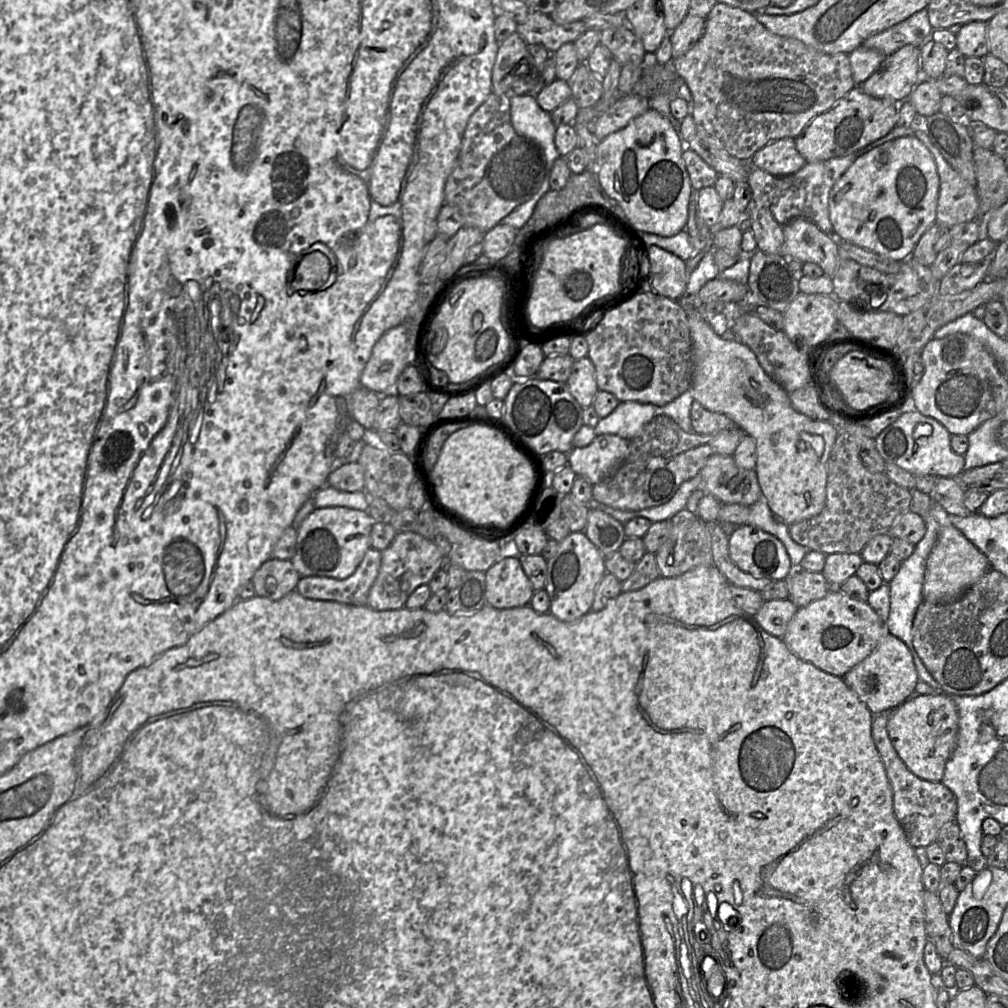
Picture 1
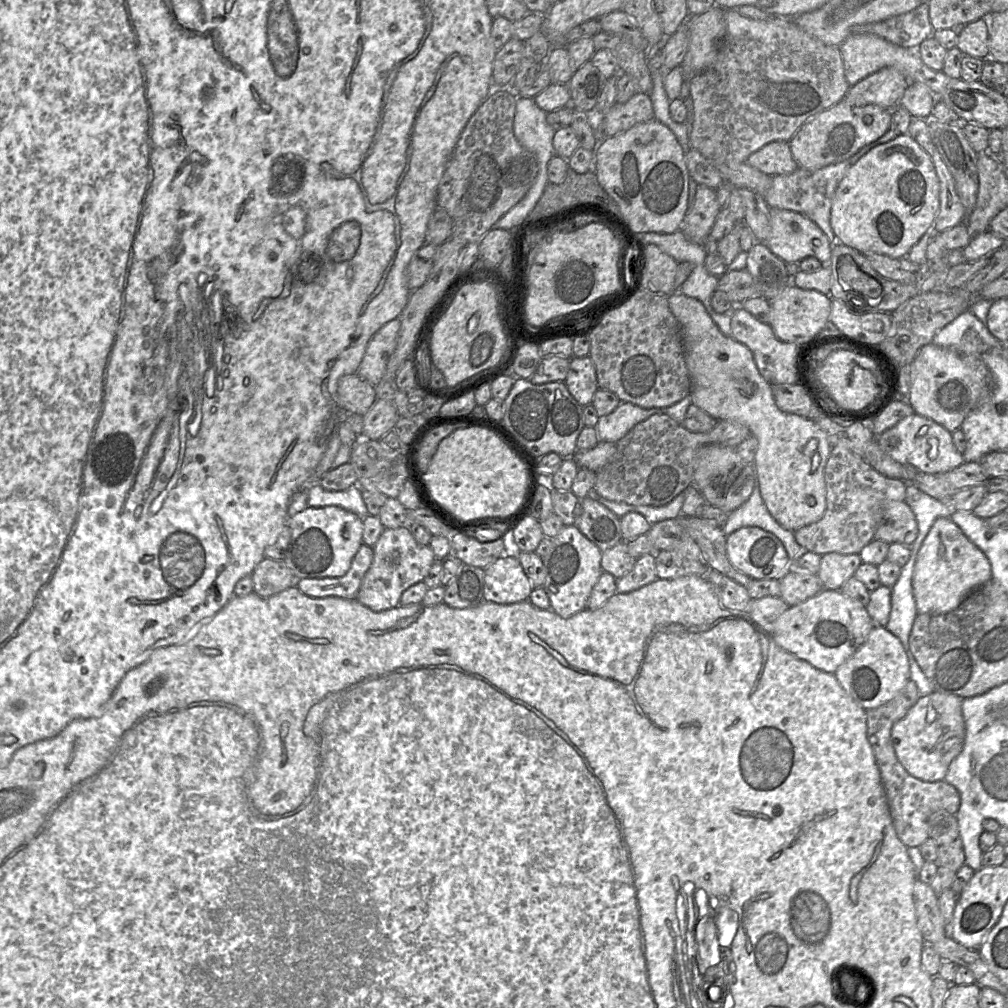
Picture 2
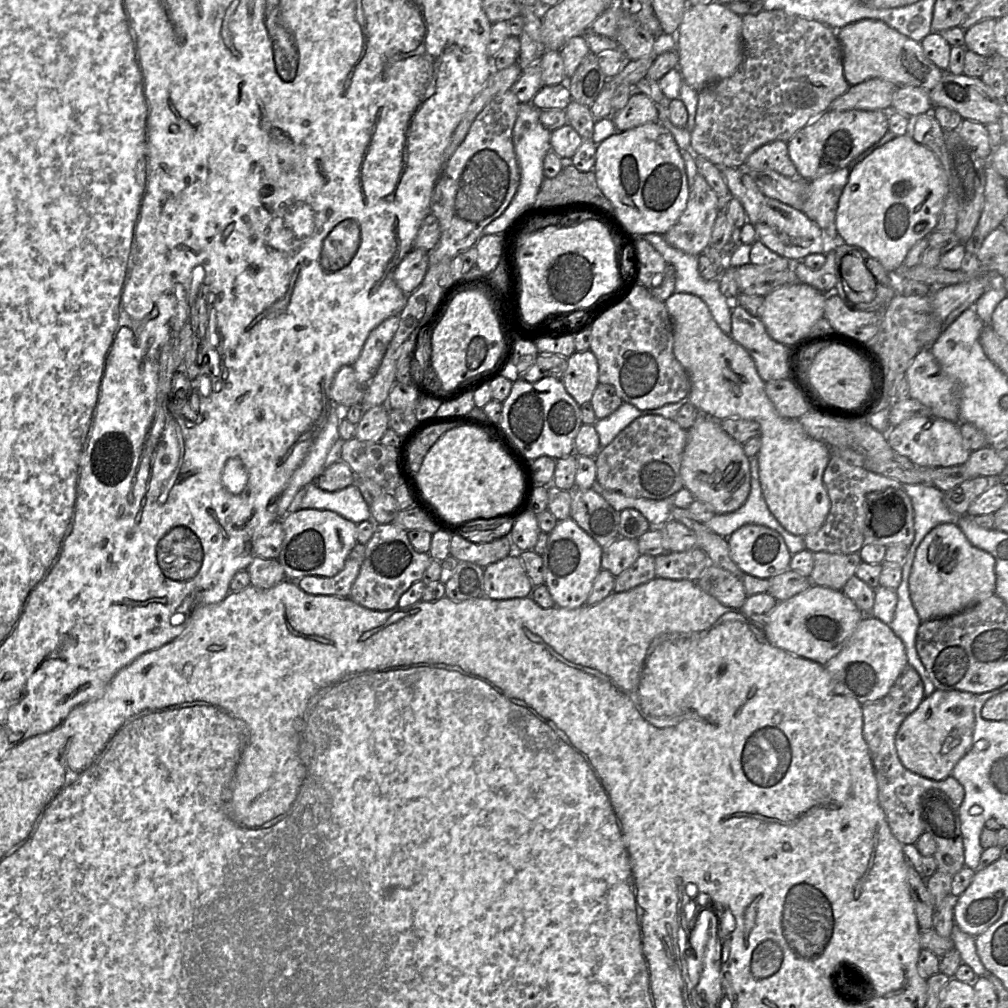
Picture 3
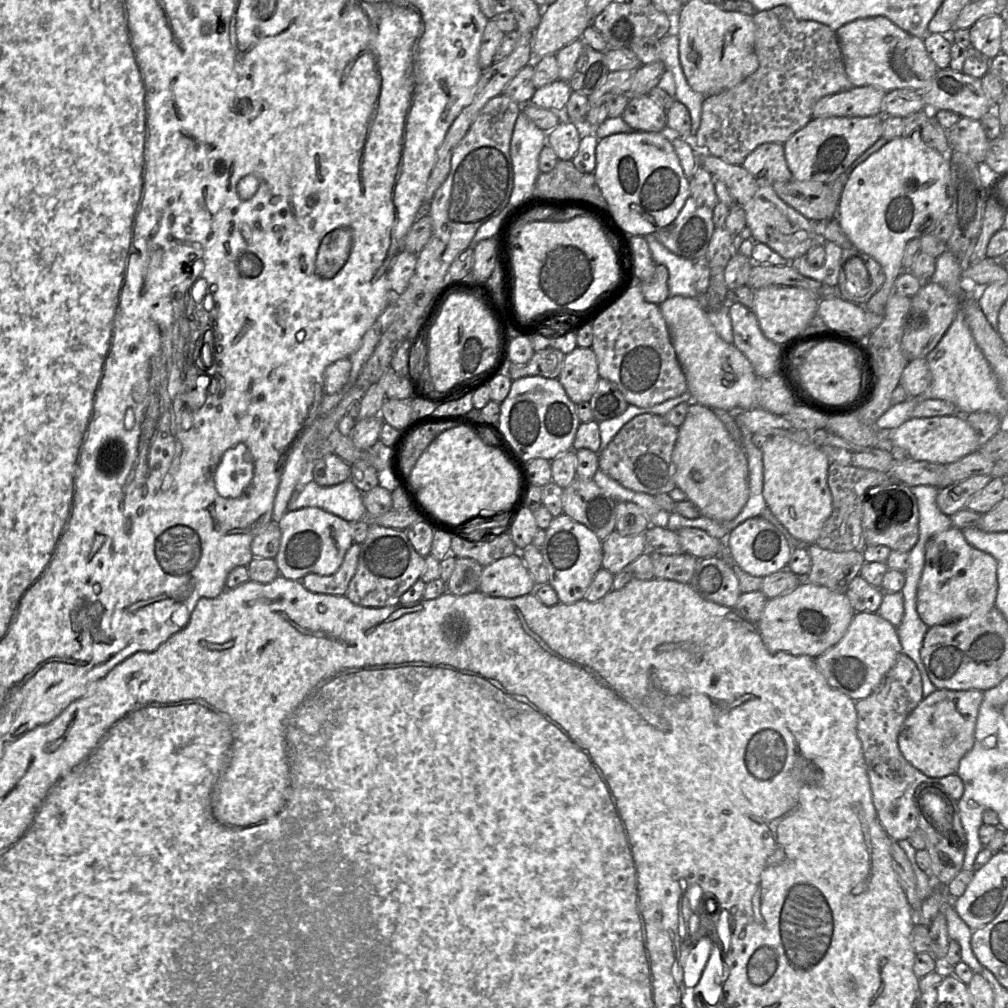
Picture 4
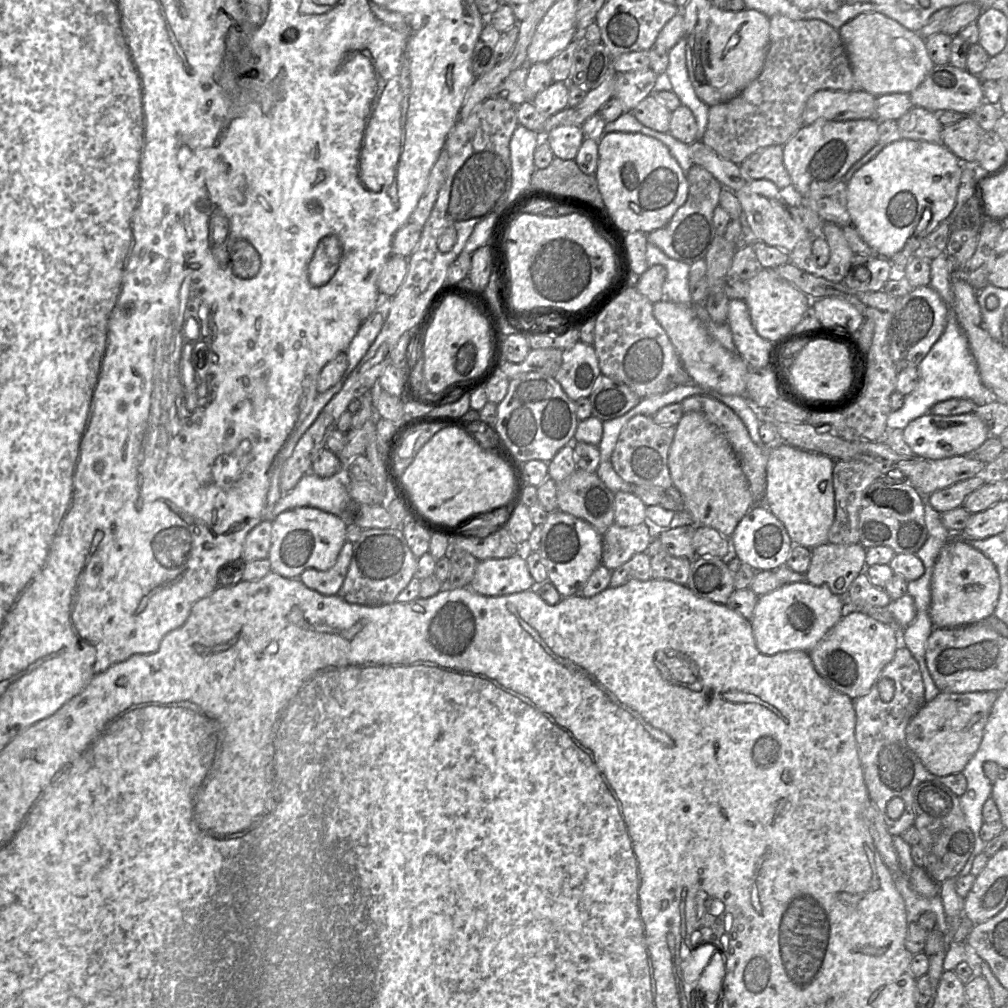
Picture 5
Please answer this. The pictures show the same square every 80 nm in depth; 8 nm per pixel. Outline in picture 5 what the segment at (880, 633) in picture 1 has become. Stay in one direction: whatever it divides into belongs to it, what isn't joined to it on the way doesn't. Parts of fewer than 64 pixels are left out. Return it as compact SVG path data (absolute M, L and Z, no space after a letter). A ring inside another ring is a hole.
M807 581L783 584L759 596L750 620L757 649L765 655L793 650L809 652L843 617L847 602L846 596L833 594L829 588L815 586Z

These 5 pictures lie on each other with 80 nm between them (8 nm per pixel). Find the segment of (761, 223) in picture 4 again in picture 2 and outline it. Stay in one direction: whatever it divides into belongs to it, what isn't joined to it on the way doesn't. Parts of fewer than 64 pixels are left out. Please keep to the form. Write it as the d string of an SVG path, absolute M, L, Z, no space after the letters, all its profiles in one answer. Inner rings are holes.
M770 208L770 225L770 234L764 243L785 263L815 257L822 263L822 267L829 264L832 244L822 229L808 217L792 210Z

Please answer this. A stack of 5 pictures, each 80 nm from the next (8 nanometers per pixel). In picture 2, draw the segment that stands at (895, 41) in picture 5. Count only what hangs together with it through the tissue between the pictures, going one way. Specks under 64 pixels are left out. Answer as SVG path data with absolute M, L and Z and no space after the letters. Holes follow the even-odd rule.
M853 33L840 45L840 51L844 61L845 76L850 86L854 86L869 75L886 67L898 70L911 83L920 82L927 85L935 95L940 95L950 80L950 77L943 71L935 71L925 65L917 49L904 48L868 33Z

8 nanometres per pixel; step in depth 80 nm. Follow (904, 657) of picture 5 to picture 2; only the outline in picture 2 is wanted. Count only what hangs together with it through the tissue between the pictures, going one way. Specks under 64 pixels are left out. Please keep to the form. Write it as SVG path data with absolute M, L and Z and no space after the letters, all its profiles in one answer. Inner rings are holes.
M910 679L892 700L866 710L867 737L880 771L895 831L906 847L919 847L930 837L929 818L934 812L945 810L955 815L960 807L960 794L954 786L945 780L928 782L910 775L896 756L891 739L892 727L920 697L916 683Z

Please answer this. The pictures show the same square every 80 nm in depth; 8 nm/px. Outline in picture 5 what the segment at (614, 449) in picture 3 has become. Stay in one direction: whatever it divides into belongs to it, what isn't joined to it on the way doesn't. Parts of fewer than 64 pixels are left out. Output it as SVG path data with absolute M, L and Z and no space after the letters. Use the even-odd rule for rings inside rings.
M635 415L621 430L610 458L615 472L629 484L658 486L664 489L673 485L668 453L675 435L676 426L659 425L652 417Z

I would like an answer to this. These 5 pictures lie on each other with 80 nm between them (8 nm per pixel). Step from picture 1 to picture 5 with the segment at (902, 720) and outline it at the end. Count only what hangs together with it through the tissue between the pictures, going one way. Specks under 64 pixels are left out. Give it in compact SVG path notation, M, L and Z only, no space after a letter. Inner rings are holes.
M940 692L923 705L906 728L906 741L929 772L947 776L964 770L981 744L984 728L999 692Z

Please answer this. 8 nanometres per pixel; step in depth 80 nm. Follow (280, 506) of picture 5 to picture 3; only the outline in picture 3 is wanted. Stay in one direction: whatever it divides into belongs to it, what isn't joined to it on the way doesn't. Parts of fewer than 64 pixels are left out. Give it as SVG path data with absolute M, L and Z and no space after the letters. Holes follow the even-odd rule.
M316 483L304 488L306 495L301 502L301 509L331 510L355 524L371 519L369 505L356 485L334 492L320 489Z

